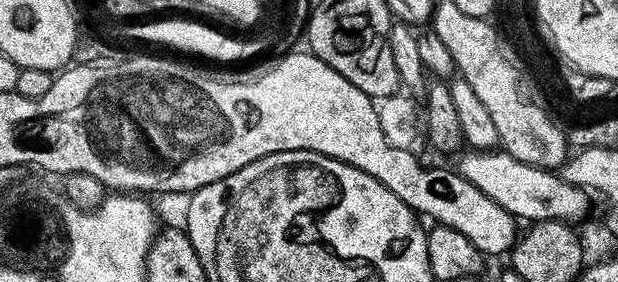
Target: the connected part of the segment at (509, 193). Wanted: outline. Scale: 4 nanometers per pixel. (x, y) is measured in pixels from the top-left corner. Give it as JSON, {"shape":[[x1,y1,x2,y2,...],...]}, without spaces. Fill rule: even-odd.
{"shape":[[469,150,461,158,455,164,455,171,467,178,471,186,483,190,483,194,487,194,491,202,499,202,499,206,503,206,503,210,507,210,518,221,537,223,559,220,576,224,587,214,588,191,567,183,560,175,548,169,519,162,504,150]]}

